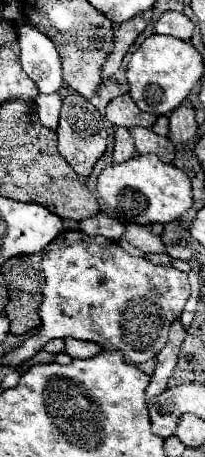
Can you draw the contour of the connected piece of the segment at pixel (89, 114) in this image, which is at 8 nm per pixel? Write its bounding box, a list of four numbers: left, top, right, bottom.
[57,92,107,178]

